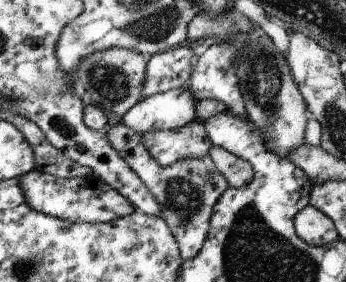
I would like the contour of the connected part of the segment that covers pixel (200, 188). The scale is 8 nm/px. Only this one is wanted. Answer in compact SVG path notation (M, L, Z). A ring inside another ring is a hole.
M117 124L109 126L106 135L110 143L119 156L126 160L133 172L138 173L143 184L151 190L155 200L159 202L163 210L163 220L170 226L171 232L178 240L182 248L183 260L194 259L202 250L203 243L206 242L207 235L210 234L210 219L213 218L213 206L222 198L226 190L230 187L229 181L212 165L209 156L203 158L185 158L171 166L162 166L152 156L144 143L145 133L138 132L130 128L127 124Z

